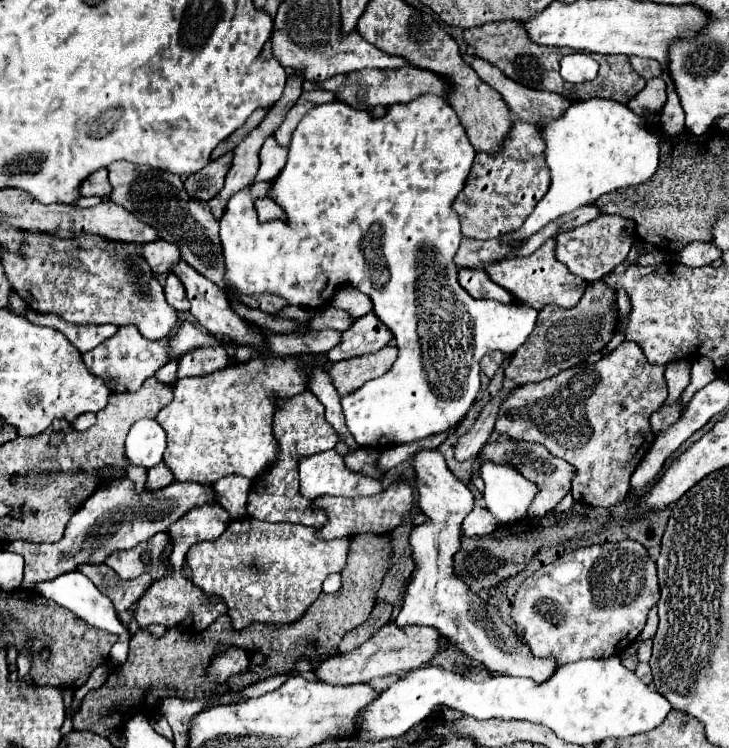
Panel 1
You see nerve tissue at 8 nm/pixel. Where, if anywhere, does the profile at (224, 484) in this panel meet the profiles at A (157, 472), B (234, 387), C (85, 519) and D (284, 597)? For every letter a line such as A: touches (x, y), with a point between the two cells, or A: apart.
A: apart
B: touches (231, 474)
C: touches (212, 493)
D: touches (238, 519)

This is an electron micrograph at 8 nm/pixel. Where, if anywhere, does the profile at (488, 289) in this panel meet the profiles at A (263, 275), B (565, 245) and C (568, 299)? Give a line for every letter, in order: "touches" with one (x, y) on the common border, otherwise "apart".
A: touches (480, 298)
B: apart
C: touches (499, 284)

